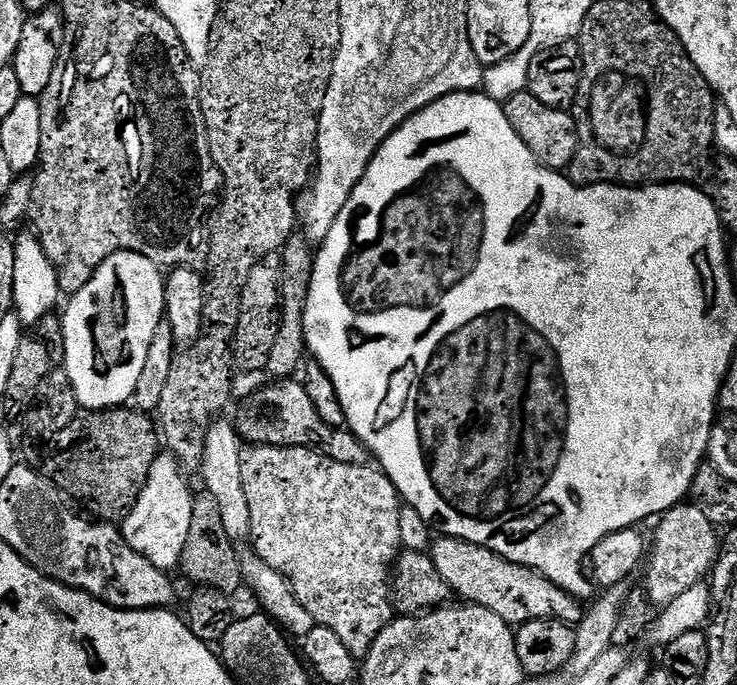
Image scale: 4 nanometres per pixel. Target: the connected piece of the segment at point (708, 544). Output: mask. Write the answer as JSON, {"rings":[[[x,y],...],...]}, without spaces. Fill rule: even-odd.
{"rings":[[[681,502],[659,517],[656,537],[650,540],[650,551],[646,556],[648,573],[642,587],[648,593],[653,606],[674,602],[678,594],[686,594],[690,586],[701,583],[711,573],[718,555],[717,525],[702,514],[691,502]]]}

